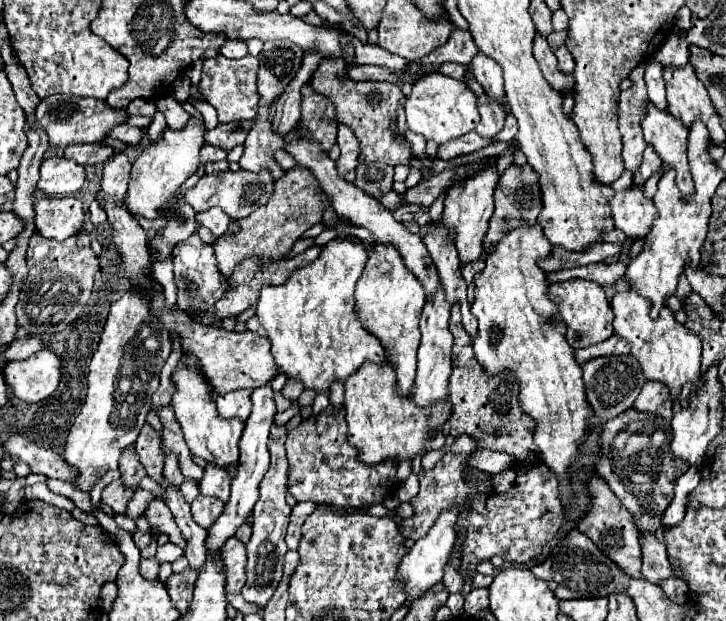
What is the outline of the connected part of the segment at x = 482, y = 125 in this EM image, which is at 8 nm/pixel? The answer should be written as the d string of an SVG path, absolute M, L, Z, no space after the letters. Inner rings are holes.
M470 77L468 79L468 87L476 93L478 97L478 111L480 111L480 123L476 127L476 133L480 137L486 139L494 139L504 125L504 117L506 117L506 109L498 107L498 103L494 103L492 99L486 99L486 93L482 91L482 87Z

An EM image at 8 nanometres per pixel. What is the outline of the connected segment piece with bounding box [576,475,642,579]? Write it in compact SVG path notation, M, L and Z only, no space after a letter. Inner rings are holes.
M592 475L588 481L590 493L592 493L592 505L588 513L576 523L578 531L588 535L602 553L612 559L628 577L632 579L642 579L642 551L640 551L640 541L638 541L638 531L634 527L632 515L622 507L618 497L606 487L606 481L602 477Z

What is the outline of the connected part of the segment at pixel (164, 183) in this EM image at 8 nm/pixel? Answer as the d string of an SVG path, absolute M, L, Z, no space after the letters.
M192 117L184 129L166 129L166 135L158 145L152 143L144 147L144 151L132 165L130 185L126 193L126 207L132 215L158 219L164 207L174 201L174 195L180 189L180 185L198 169L198 151L204 145L204 131L204 125Z

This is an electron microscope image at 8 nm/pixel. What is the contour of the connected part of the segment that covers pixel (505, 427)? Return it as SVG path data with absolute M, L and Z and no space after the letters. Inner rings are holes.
M452 307L450 315L450 333L454 335L454 347L452 347L452 377L450 377L450 403L452 413L448 417L450 433L454 437L466 433L474 437L482 447L490 449L502 449L514 459L538 459L538 451L534 451L532 441L532 429L534 421L526 415L522 415L522 409L518 407L518 383L514 383L514 375L496 375L486 379L482 375L482 369L478 367L478 361L472 353L472 339L466 335L462 323L460 323L460 307ZM504 431L514 431L514 435L506 437Z

